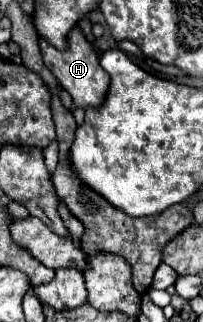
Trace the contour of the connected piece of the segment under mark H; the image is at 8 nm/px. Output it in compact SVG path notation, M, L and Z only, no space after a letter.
M73 28L69 32L69 46L67 50L57 50L55 46L51 46L45 38L39 38L39 48L43 54L43 62L45 66L57 76L57 80L61 82L61 86L71 94L73 102L79 108L87 108L87 106L99 106L105 98L105 92L109 88L109 76L107 72L99 66L99 58L97 52L93 48L93 44L85 38L85 34L81 32L81 28Z

